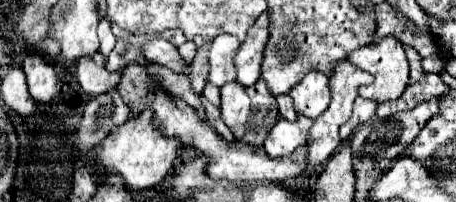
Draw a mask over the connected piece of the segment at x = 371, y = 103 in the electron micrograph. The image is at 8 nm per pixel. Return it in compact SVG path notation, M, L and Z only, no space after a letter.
M358 96L356 102L354 102L352 118L340 128L340 136L342 136L342 140L348 140L356 126L368 122L368 120L376 114L376 108L378 108L378 102L376 102L376 100L366 100L366 98L360 98L360 96Z

